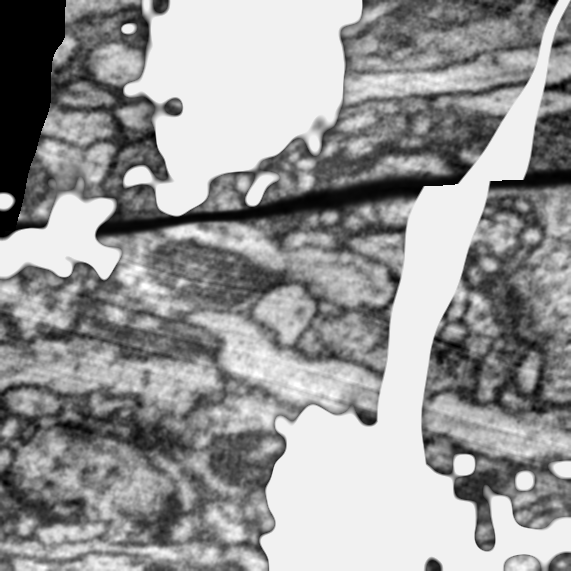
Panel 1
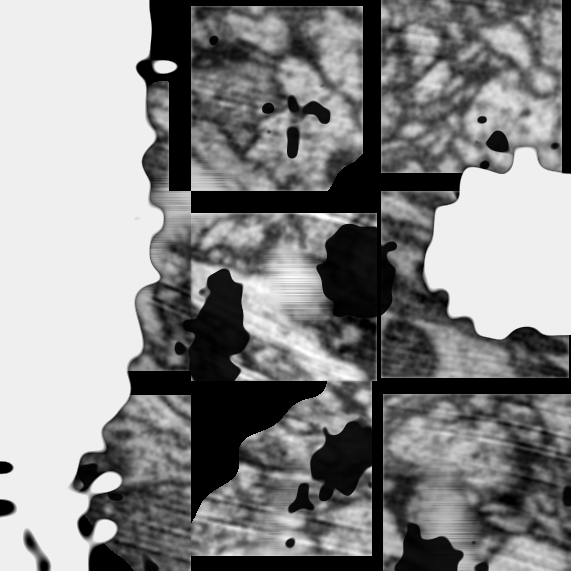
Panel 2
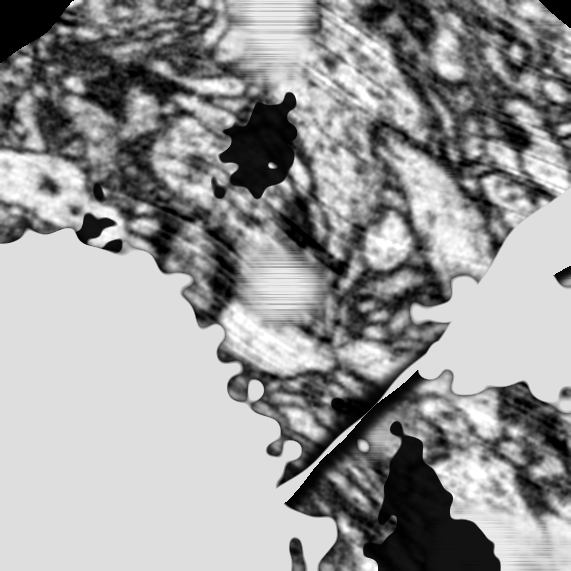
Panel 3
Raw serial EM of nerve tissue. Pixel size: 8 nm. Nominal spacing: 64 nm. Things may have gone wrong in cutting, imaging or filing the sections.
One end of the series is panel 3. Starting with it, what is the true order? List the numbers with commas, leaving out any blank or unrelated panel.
3, 2, 1

